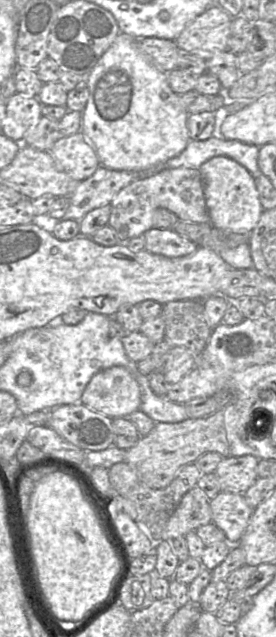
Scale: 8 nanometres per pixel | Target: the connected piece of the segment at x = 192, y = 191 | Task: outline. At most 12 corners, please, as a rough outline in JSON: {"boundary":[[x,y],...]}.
{"boundary":[[199,169],[162,170],[112,199],[120,241],[153,228],[166,208],[210,223]]}

